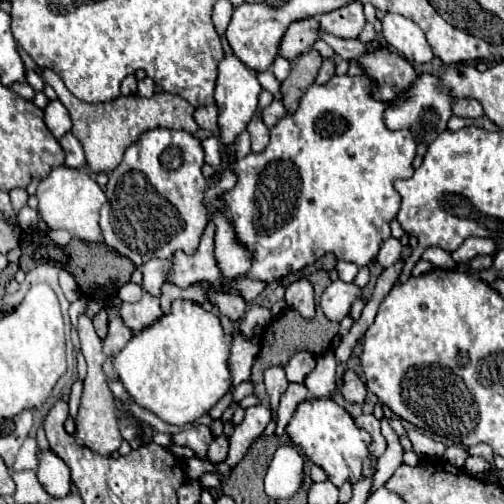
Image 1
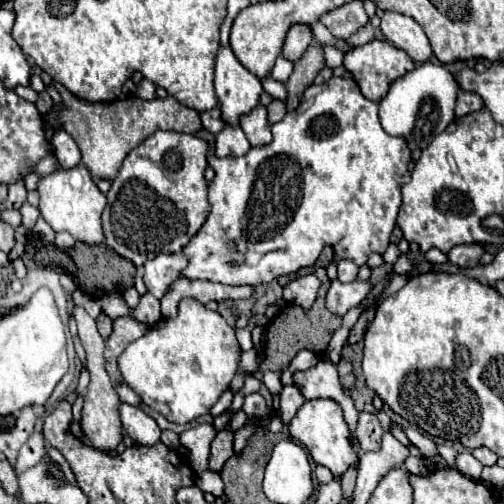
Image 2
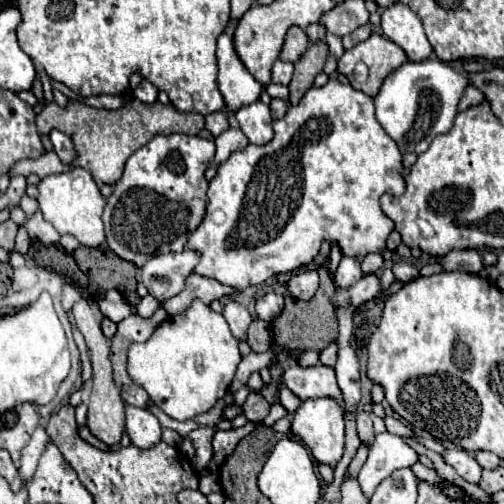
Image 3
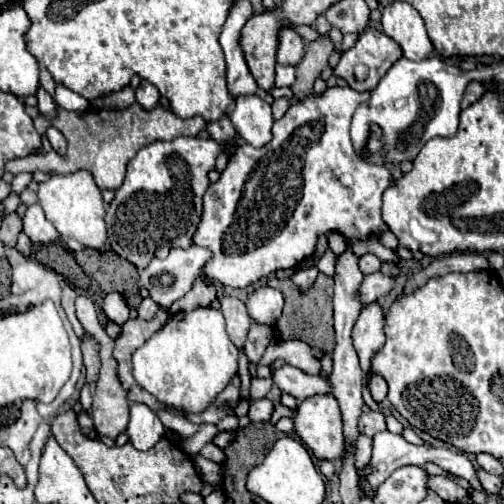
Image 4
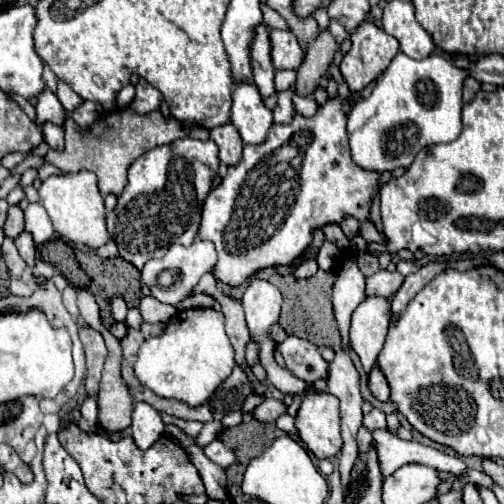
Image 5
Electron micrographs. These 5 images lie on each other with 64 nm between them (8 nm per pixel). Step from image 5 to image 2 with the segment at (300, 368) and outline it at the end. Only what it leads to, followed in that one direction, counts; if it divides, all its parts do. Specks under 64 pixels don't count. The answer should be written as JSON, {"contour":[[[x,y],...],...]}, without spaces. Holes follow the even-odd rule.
{"contour":[[[248,350],[248,352],[242,352],[242,358],[240,358],[240,366],[238,366],[238,372],[236,372],[236,376],[234,376],[234,380],[232,380],[232,390],[234,392],[238,392],[240,388],[242,388],[242,382],[244,382],[244,378],[248,376],[248,374],[252,374],[254,372],[254,368],[258,366],[262,362],[262,352],[258,352],[258,350]]]}

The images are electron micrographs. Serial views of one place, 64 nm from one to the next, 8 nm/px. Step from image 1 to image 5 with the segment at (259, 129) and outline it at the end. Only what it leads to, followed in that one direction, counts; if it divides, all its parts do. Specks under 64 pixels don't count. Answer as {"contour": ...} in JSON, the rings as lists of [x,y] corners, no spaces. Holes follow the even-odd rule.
{"contour":[[[236,84],[232,92],[232,124],[240,132],[246,144],[262,144],[268,138],[272,122],[272,110],[264,106],[264,100],[254,84]]]}

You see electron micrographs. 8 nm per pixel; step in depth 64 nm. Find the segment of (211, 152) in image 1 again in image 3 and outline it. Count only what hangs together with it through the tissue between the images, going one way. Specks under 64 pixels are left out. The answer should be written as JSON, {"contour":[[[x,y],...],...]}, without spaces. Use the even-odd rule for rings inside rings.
{"contour":[[[328,80],[326,86],[316,88],[312,86],[304,98],[298,102],[298,106],[290,106],[286,116],[282,120],[274,122],[274,138],[272,142],[264,144],[264,146],[254,146],[248,144],[246,150],[242,152],[232,152],[230,158],[222,164],[216,164],[216,176],[210,182],[208,188],[208,208],[206,208],[206,216],[202,220],[202,224],[192,232],[192,236],[188,238],[186,248],[200,252],[200,264],[196,264],[196,268],[192,270],[194,274],[200,274],[204,278],[214,278],[220,284],[228,284],[234,286],[238,290],[244,290],[248,286],[254,284],[264,284],[268,278],[280,274],[280,272],[292,272],[300,266],[310,264],[318,252],[324,240],[328,240],[330,244],[338,244],[342,250],[342,256],[356,256],[356,260],[364,260],[366,254],[370,252],[382,252],[386,250],[386,240],[388,234],[394,230],[392,228],[392,220],[388,220],[388,216],[384,216],[382,208],[380,208],[380,198],[382,194],[390,194],[390,196],[400,196],[404,192],[404,164],[402,164],[402,152],[400,148],[396,148],[396,144],[392,144],[392,138],[380,128],[378,120],[376,120],[376,108],[372,108],[372,98],[366,96],[364,92],[352,88],[350,84],[342,84],[338,80]]]}

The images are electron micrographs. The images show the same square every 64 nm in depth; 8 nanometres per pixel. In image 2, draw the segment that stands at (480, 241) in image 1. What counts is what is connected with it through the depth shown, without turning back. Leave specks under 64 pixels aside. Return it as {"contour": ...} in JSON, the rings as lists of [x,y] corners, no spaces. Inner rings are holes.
{"contour":[[[474,242],[474,244],[460,244],[460,246],[456,246],[456,248],[452,248],[448,252],[448,260],[452,264],[456,264],[456,266],[472,268],[472,266],[478,264],[478,260],[480,260],[480,256],[484,252],[486,252],[484,244],[478,244],[478,242]]]}

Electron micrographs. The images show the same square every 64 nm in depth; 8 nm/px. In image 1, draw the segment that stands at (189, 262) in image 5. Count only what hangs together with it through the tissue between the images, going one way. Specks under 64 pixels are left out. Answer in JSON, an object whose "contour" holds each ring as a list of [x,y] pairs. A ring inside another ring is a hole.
{"contour":[[[152,258],[152,260],[144,262],[144,266],[142,266],[142,274],[144,274],[142,288],[152,296],[160,296],[160,286],[164,284],[168,268],[170,268],[168,260]]]}

